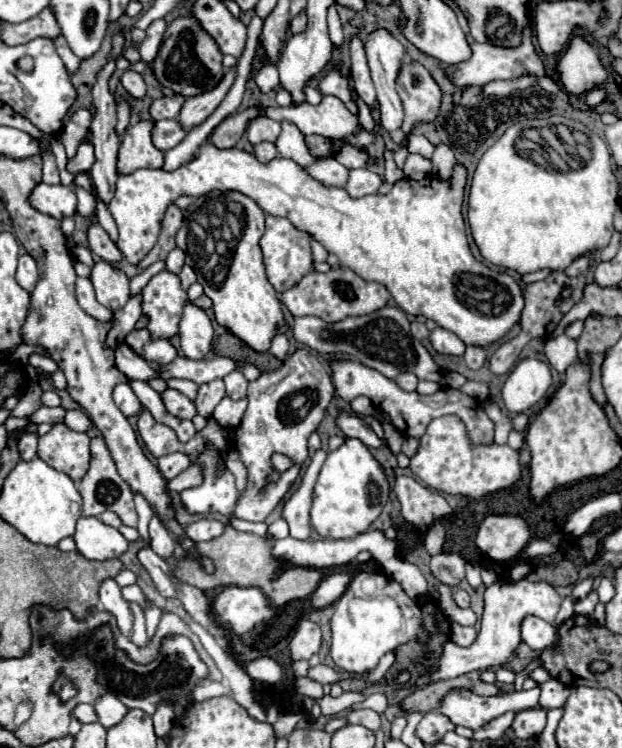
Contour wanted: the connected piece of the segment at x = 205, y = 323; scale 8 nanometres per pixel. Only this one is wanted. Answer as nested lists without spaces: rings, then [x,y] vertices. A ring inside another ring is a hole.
[[[191,301],[183,309],[183,317],[179,323],[179,337],[185,357],[203,359],[213,341],[213,325],[207,313],[201,307],[195,307]]]

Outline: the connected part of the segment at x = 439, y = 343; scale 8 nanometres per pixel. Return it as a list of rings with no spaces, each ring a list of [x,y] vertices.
[[[435,327],[429,335],[429,341],[433,345],[433,349],[437,353],[443,353],[443,355],[463,355],[465,353],[465,343],[451,331],[443,329],[443,327]]]

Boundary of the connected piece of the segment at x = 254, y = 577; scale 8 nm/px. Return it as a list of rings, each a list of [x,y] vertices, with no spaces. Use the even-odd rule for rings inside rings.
[[[231,525],[225,527],[225,533],[221,537],[215,537],[215,539],[205,541],[205,543],[197,543],[195,551],[201,553],[201,555],[211,557],[215,561],[217,571],[213,575],[207,575],[195,559],[183,559],[175,567],[175,575],[181,581],[185,581],[189,585],[195,585],[195,587],[199,587],[203,591],[209,591],[209,589],[215,589],[215,587],[227,587],[227,585],[259,587],[261,583],[269,581],[275,575],[275,571],[279,569],[279,561],[275,561],[275,557],[271,555],[271,545],[265,539],[261,539],[261,537],[257,537],[253,533],[237,531]]]

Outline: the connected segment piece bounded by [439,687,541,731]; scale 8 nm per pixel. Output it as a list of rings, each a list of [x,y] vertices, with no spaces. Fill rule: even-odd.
[[[533,687],[529,691],[521,689],[499,697],[479,697],[467,689],[451,689],[439,701],[439,711],[455,725],[463,725],[475,731],[507,711],[533,709],[539,703],[540,693],[539,687]]]

